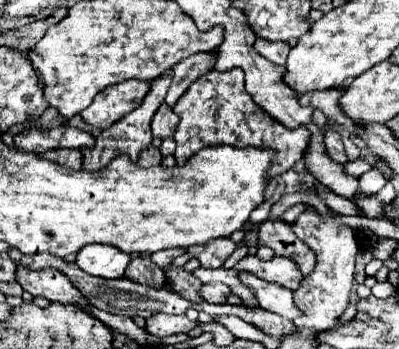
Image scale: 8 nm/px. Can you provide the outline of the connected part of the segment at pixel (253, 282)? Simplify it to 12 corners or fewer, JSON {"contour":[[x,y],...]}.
{"contour":[[252,273],[240,281],[254,289],[262,309],[286,319],[300,317],[294,293]]}

